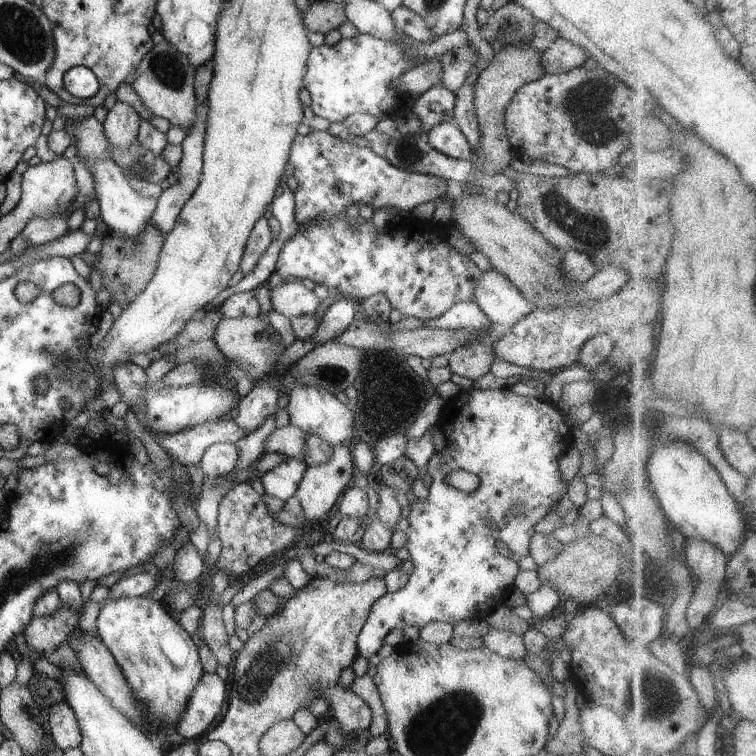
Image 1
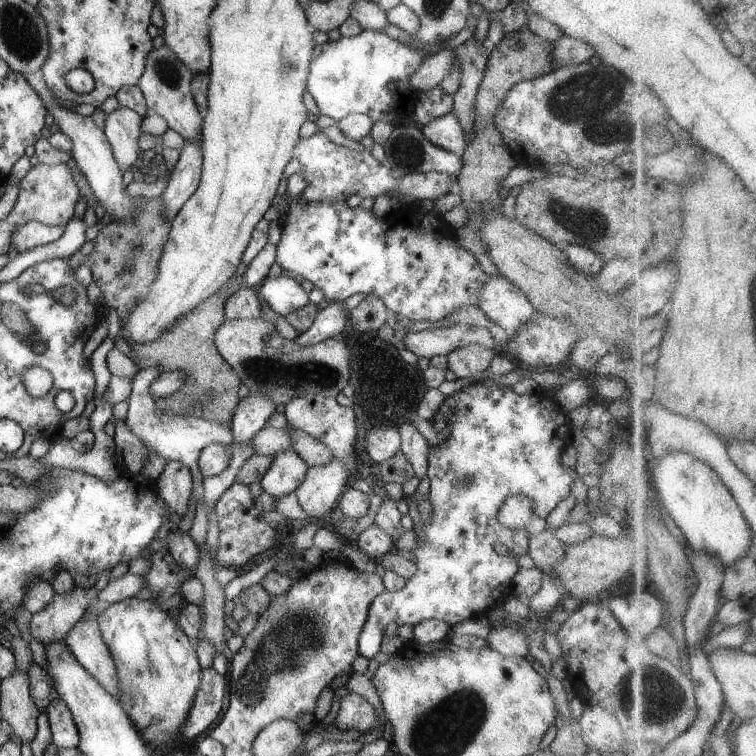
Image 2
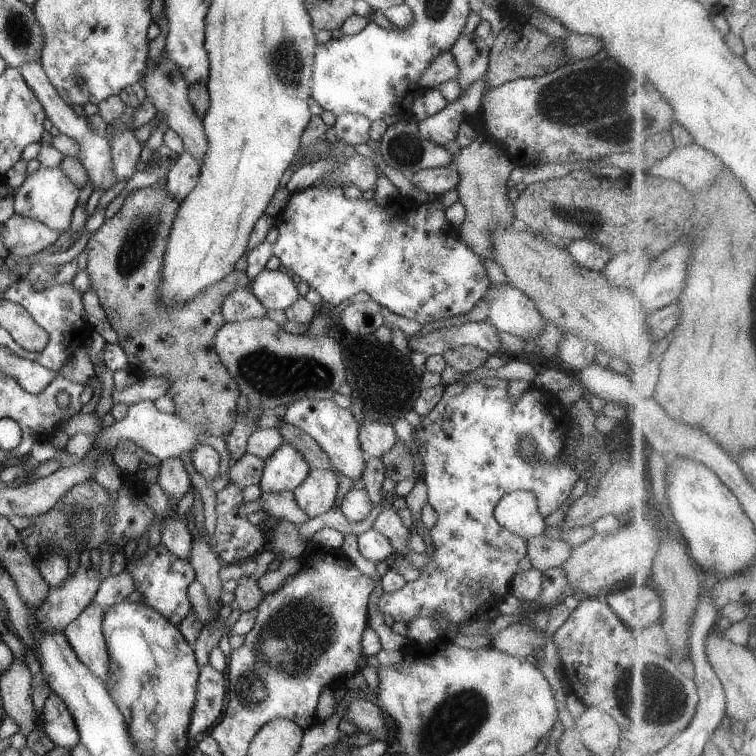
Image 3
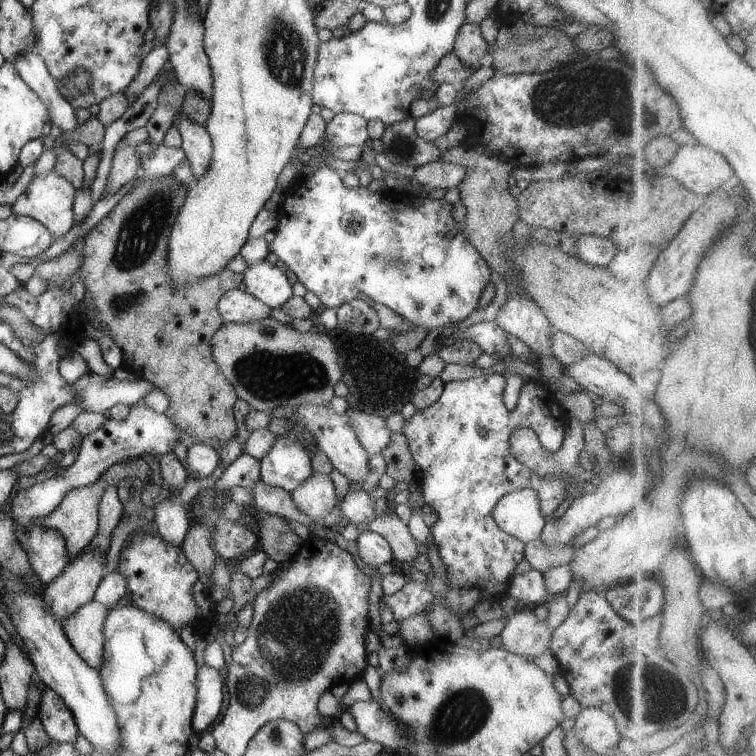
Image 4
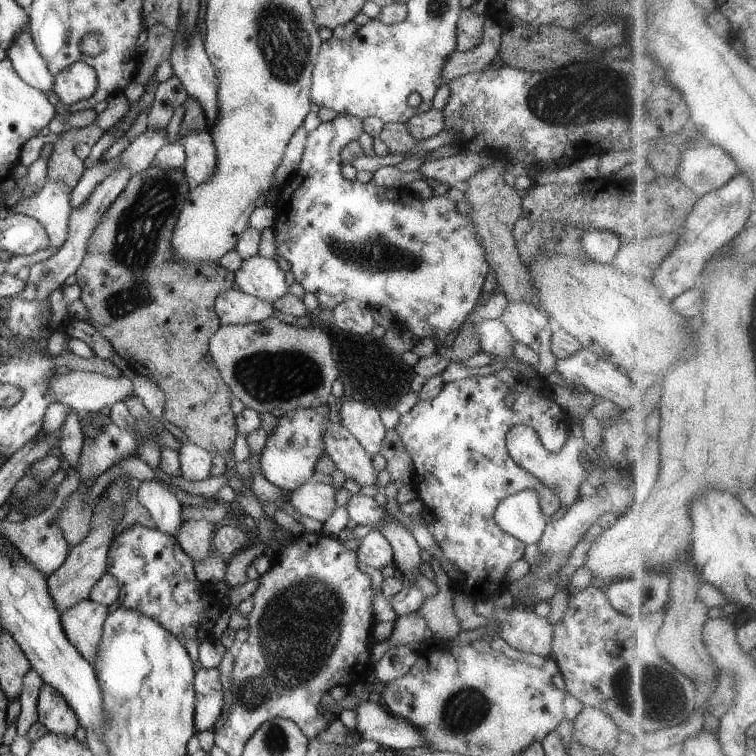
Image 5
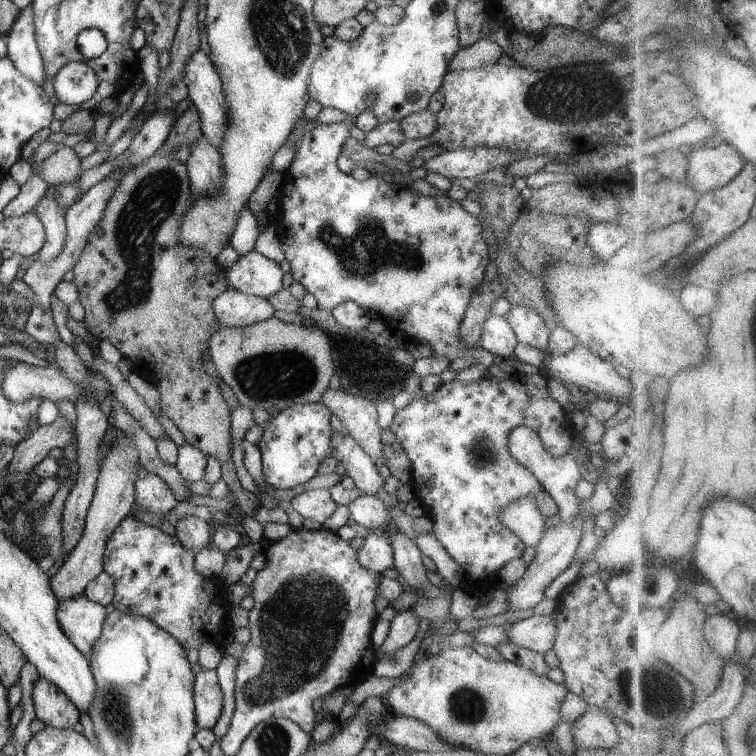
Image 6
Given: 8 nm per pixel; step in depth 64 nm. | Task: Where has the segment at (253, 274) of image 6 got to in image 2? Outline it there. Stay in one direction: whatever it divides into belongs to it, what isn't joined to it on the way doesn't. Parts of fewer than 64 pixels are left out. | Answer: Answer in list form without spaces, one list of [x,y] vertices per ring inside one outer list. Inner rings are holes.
[[[268,275],[256,290],[264,298],[264,302],[283,317],[310,303],[302,285],[287,275],[275,278]]]

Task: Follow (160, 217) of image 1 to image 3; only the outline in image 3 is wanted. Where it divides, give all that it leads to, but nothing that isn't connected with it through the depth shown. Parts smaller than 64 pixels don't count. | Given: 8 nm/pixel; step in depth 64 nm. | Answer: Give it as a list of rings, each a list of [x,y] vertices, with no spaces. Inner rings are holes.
[[[184,151],[178,161],[170,168],[167,176],[166,190],[179,202],[197,186],[201,166],[194,155]]]

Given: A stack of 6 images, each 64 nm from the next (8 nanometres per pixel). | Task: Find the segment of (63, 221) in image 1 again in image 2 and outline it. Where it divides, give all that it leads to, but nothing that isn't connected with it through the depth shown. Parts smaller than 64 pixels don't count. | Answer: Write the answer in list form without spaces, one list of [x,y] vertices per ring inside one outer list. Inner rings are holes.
[[[26,221],[15,228],[10,242],[20,254],[38,245],[47,245],[58,240],[64,231],[65,225],[51,227],[38,221]]]

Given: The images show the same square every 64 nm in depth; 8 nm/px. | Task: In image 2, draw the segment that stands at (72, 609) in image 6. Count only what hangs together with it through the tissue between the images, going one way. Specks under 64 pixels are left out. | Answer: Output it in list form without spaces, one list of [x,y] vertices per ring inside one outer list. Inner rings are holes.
[[[82,615],[64,641],[76,660],[117,700],[117,670],[102,638],[97,618]]]

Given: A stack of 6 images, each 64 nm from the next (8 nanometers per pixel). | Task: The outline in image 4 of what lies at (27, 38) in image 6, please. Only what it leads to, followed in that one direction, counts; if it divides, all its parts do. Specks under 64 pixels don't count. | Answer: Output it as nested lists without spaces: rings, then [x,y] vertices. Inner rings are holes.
[[[28,49],[13,60],[20,78],[49,106],[51,122],[63,132],[78,126],[75,108],[60,94],[57,80],[50,74],[42,56]]]

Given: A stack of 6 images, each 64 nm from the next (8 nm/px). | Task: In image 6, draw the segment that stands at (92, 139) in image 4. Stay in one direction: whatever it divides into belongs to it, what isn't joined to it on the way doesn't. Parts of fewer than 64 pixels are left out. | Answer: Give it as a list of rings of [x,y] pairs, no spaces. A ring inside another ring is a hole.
[[[61,144],[56,153],[39,163],[38,174],[48,185],[69,183],[82,174],[81,160],[74,149]]]

